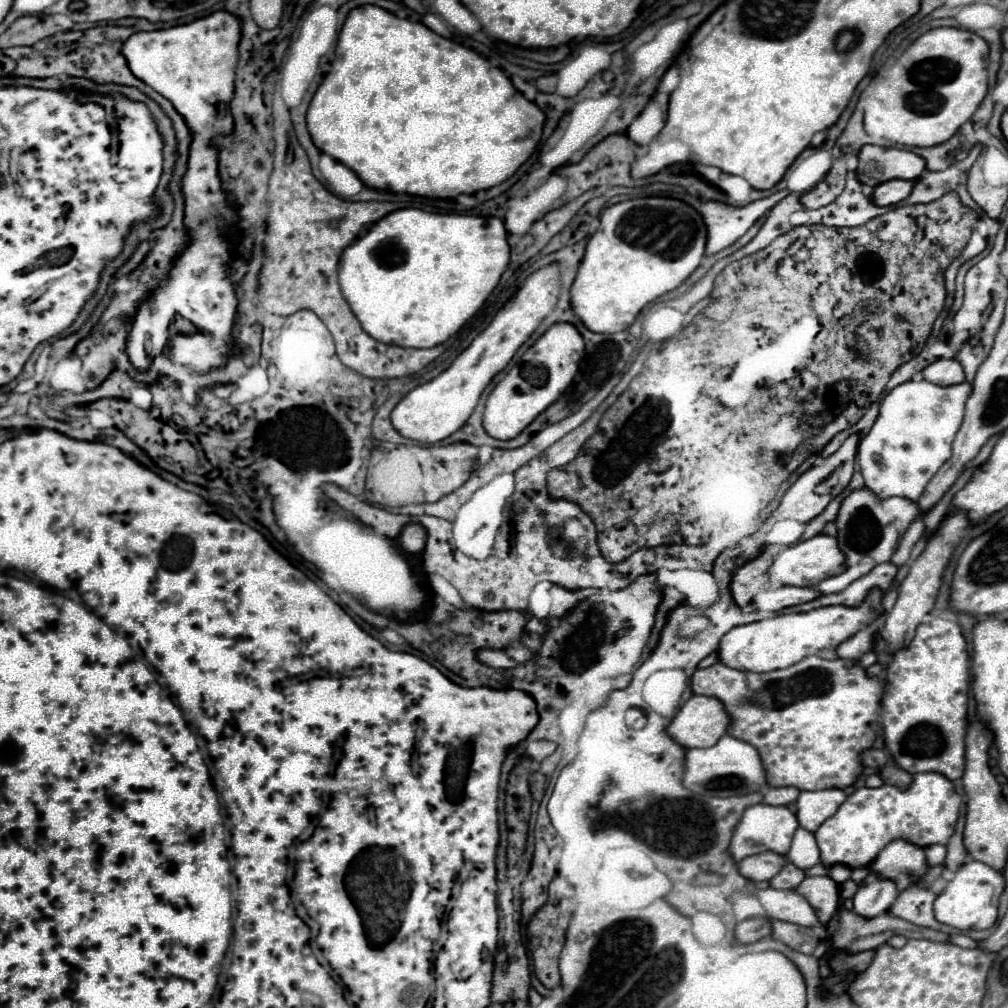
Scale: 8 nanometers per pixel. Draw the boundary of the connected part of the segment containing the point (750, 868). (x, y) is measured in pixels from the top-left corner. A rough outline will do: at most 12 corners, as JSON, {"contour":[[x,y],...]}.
{"contour":[[776,852],[744,858],[738,866],[752,882],[772,880],[786,856]]}

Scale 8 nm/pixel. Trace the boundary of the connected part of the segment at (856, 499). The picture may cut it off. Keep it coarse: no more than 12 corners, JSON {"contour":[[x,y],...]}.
{"contour":[[852,492],[836,518],[846,572],[822,594],[888,562],[918,516],[906,498]]}

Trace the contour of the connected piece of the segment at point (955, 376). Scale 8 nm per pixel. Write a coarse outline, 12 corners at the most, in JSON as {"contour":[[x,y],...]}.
{"contour":[[936,360],[922,370],[938,386],[964,382],[958,360]]}

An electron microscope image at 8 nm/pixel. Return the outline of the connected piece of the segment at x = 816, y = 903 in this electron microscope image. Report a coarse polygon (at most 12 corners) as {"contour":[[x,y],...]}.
{"contour":[[810,876],[800,892],[828,922],[838,908],[838,884]]}

